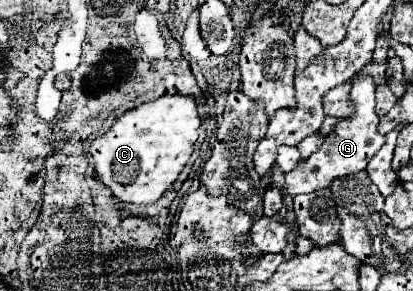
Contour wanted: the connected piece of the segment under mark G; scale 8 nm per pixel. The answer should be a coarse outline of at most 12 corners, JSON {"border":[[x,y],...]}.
{"border":[[355,75],[353,113],[285,173],[291,197],[367,167],[377,131],[375,83]]}

